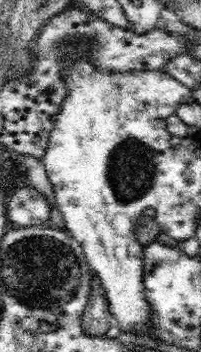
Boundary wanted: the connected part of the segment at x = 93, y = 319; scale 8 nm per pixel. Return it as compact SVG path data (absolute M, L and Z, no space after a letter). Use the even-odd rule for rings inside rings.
M92 275L90 300L82 315L82 329L90 336L104 335L113 322L105 290L98 280L98 275Z

